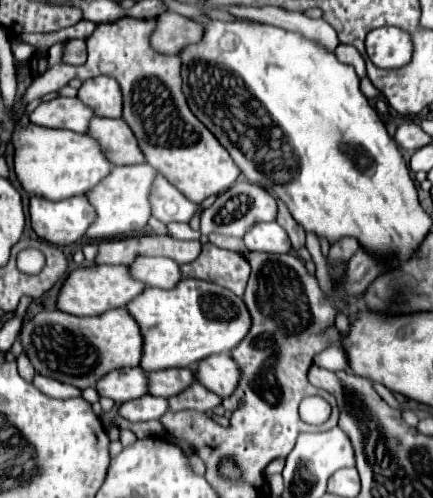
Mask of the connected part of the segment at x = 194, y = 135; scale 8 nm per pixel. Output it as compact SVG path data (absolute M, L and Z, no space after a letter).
M118 19L114 23L102 23L96 27L88 43L88 61L84 65L62 65L54 67L32 81L20 99L26 107L34 99L50 91L58 91L68 85L70 79L92 79L98 75L114 77L124 93L124 121L134 131L138 145L142 147L146 161L158 169L178 191L182 191L190 201L202 203L210 195L220 195L228 191L238 179L240 171L230 159L228 151L198 123L186 105L180 81L178 57L160 55L150 47L150 31L154 29L154 19Z

